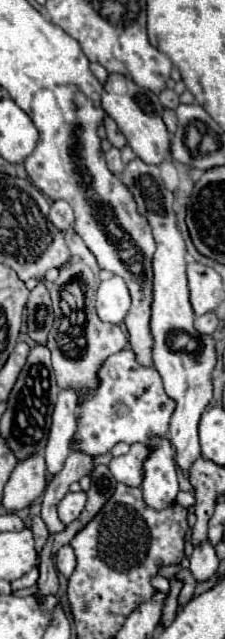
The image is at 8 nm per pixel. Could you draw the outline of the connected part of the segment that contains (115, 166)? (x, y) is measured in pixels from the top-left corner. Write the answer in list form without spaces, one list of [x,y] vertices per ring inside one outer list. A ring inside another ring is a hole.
[[[111,148],[109,152],[105,152],[105,158],[107,158],[107,166],[109,170],[119,176],[123,170],[125,170],[125,164],[121,162],[121,156],[119,156],[119,150],[117,148]]]

